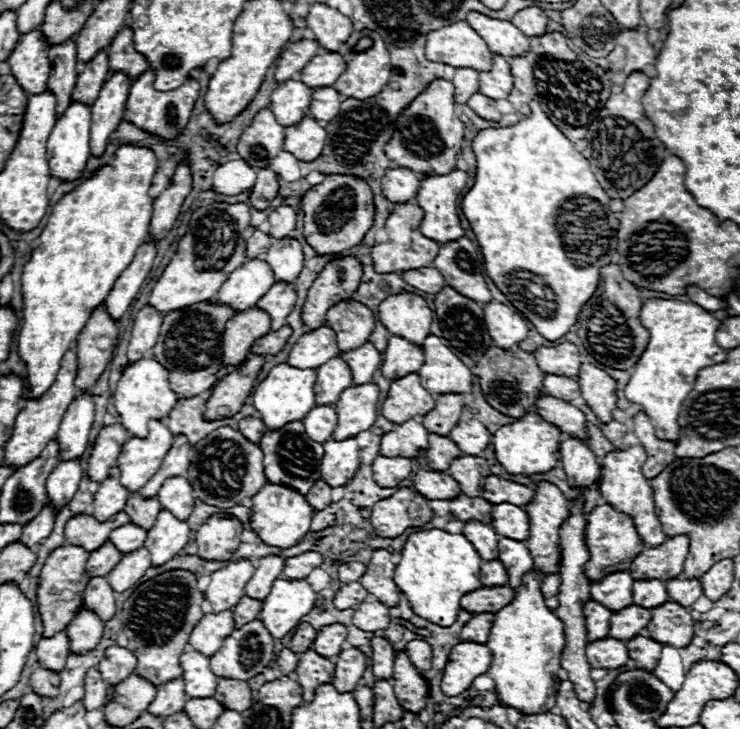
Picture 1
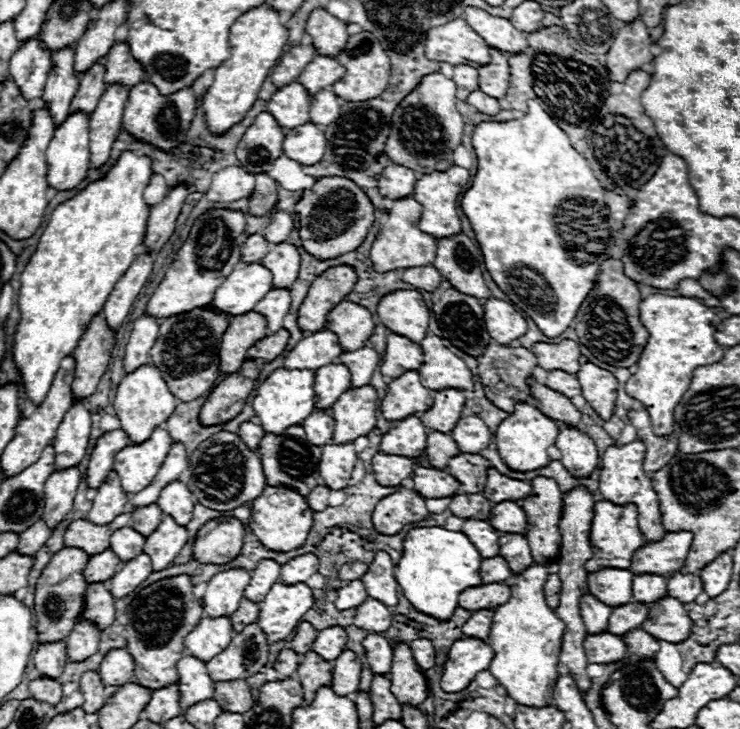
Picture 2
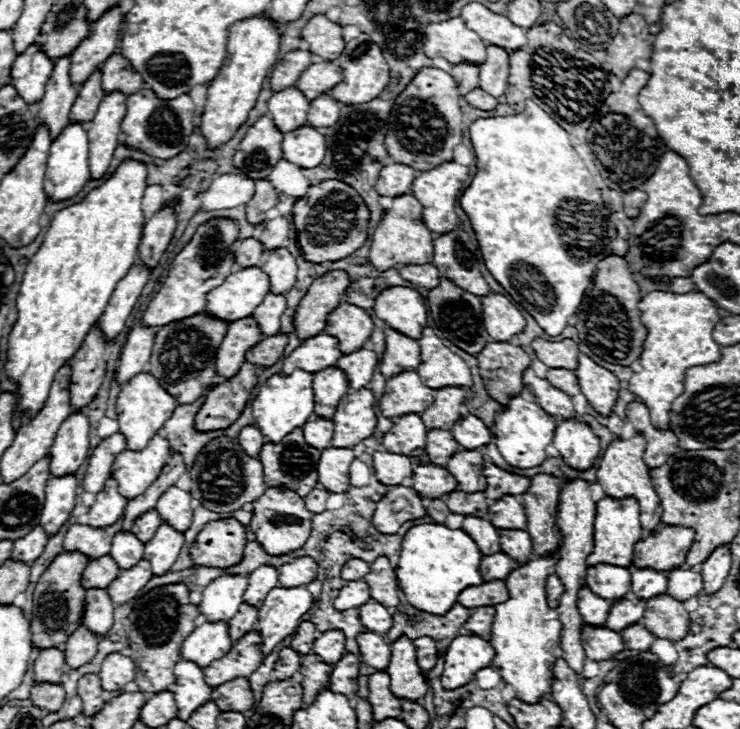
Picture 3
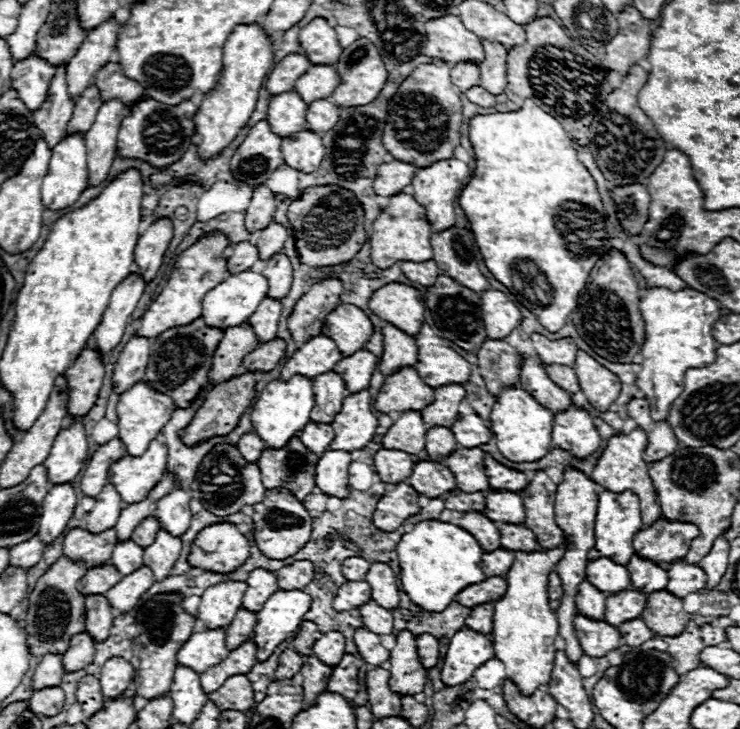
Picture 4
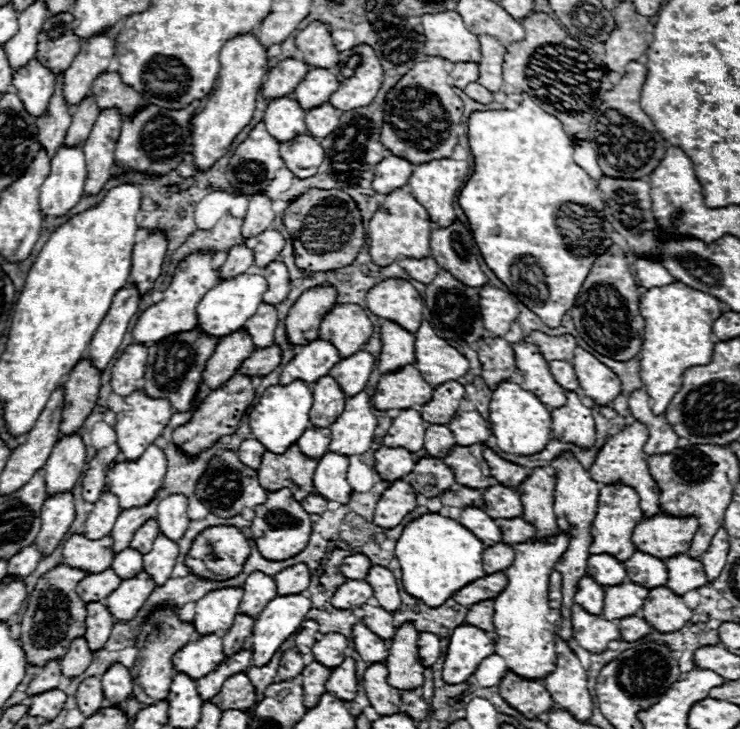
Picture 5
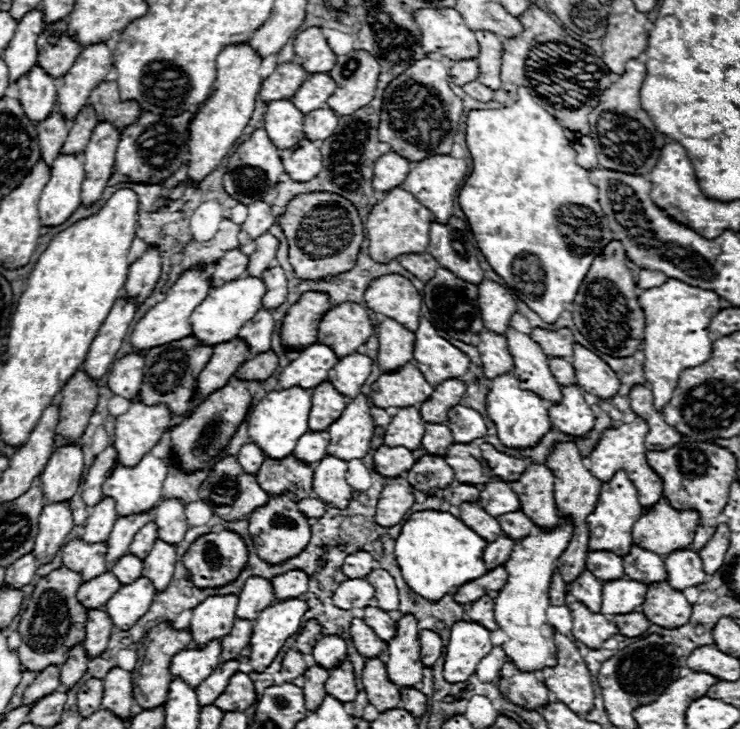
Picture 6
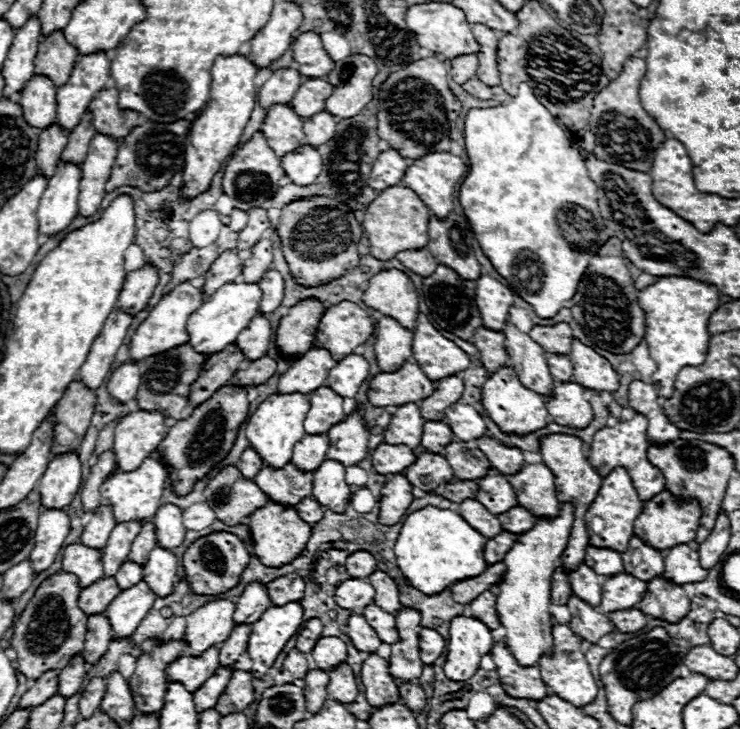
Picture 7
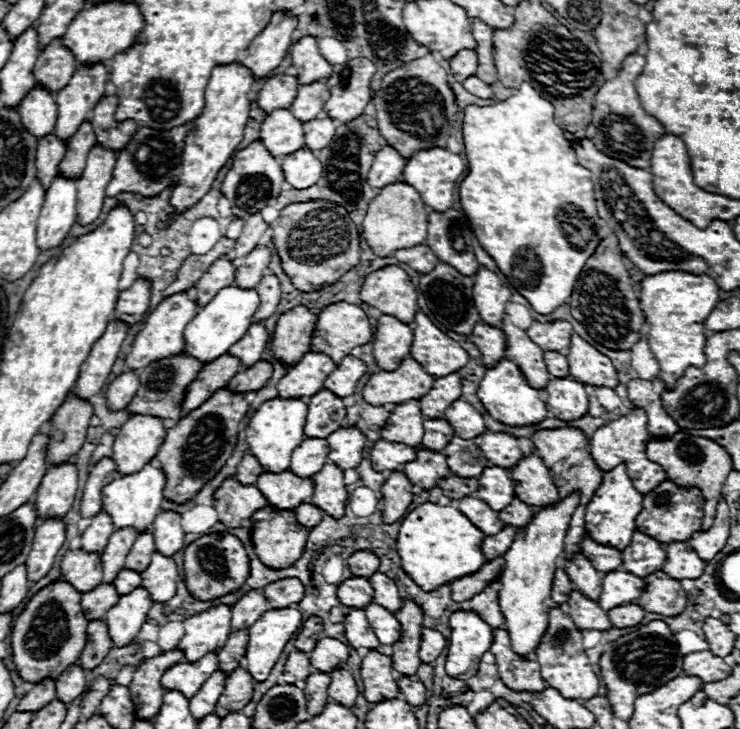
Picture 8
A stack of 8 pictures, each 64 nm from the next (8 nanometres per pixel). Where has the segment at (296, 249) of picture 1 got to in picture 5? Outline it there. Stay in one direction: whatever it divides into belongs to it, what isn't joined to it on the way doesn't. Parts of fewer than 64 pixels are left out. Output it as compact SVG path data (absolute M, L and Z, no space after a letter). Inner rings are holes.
M278 260L278 262L268 264L260 274L266 276L266 282L268 282L268 290L266 290L264 302L280 304L290 292L290 278L288 278L286 266Z

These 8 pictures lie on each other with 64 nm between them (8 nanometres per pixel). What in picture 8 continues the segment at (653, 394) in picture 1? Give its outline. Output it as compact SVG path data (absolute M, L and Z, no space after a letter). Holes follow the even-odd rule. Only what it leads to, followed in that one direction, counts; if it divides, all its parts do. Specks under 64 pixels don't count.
M682 270L644 274L640 308L646 316L646 340L660 362L658 378L672 388L672 384L684 374L688 366L704 366L704 344L706 328L704 320L718 304L718 284L706 274L690 274Z

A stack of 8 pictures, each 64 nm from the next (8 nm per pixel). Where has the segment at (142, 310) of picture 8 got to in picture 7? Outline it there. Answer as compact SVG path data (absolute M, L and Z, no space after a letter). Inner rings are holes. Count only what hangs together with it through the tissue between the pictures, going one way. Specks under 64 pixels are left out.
M144 266L136 272L132 272L126 278L126 284L122 288L122 296L118 296L118 308L126 312L128 316L136 316L148 306L148 300L158 284L156 268Z

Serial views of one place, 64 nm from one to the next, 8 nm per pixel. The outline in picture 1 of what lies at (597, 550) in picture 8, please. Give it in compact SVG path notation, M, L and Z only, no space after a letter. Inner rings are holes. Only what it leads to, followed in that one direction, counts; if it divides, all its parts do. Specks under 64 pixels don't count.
M610 572L602 580L590 582L590 594L594 600L616 612L632 604L632 582L630 572Z

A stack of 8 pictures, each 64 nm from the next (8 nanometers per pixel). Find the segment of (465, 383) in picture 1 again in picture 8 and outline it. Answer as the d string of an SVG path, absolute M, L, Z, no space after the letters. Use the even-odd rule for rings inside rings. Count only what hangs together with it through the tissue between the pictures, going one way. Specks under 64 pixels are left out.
M418 310L414 316L414 342L410 356L436 378L456 372L468 362L466 350L438 330L422 310Z

